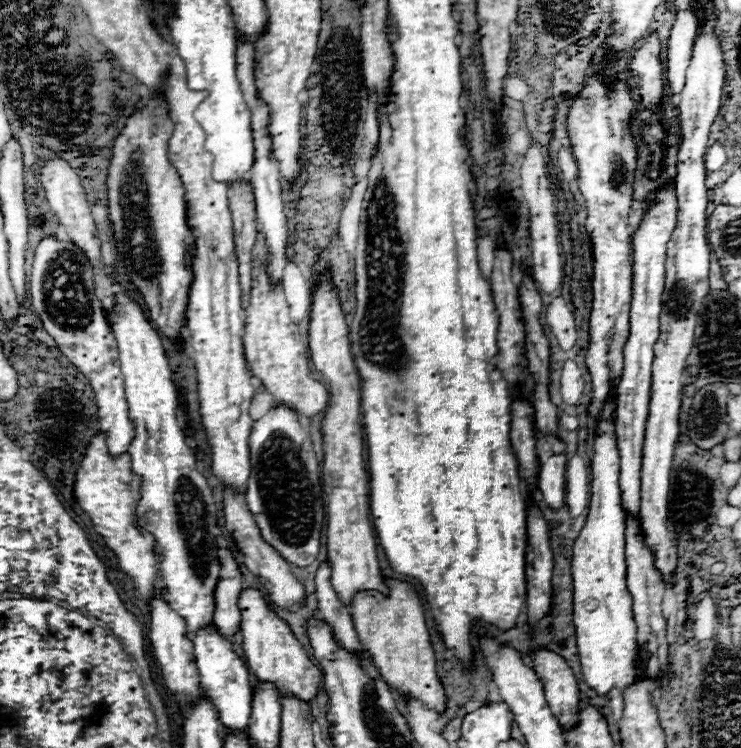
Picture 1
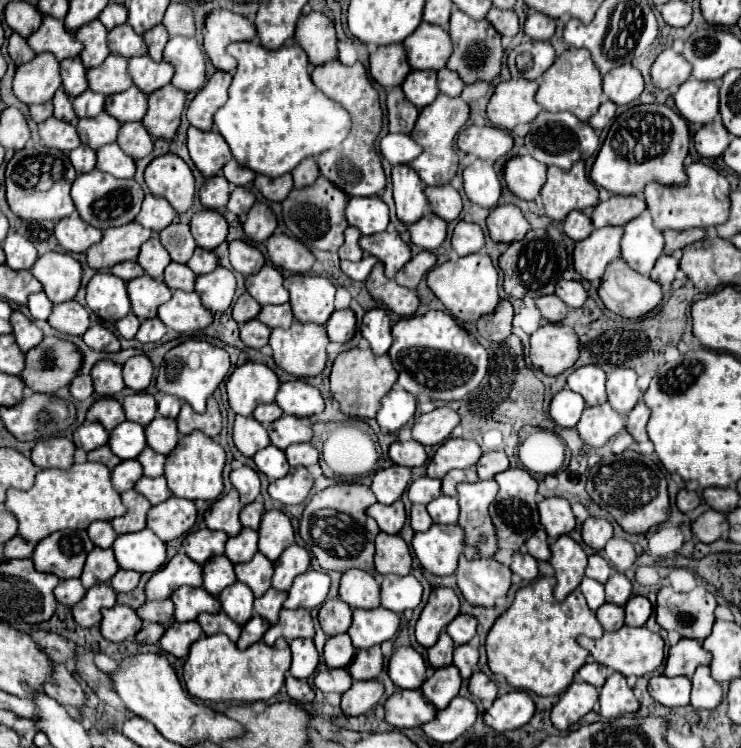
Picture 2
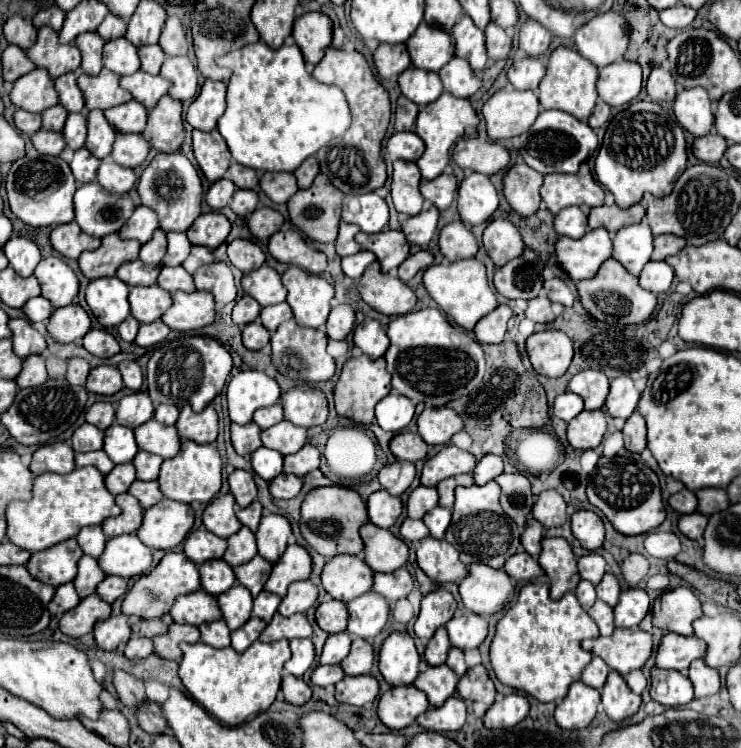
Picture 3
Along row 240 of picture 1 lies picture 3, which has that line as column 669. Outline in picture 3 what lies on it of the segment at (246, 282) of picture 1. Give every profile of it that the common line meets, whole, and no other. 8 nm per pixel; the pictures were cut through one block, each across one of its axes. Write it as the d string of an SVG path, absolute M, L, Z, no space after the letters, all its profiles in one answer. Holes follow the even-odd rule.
M662 234L662 236L654 236L654 252L652 252L652 260L664 260L666 256L678 254L684 248L684 238L676 238L672 234Z

